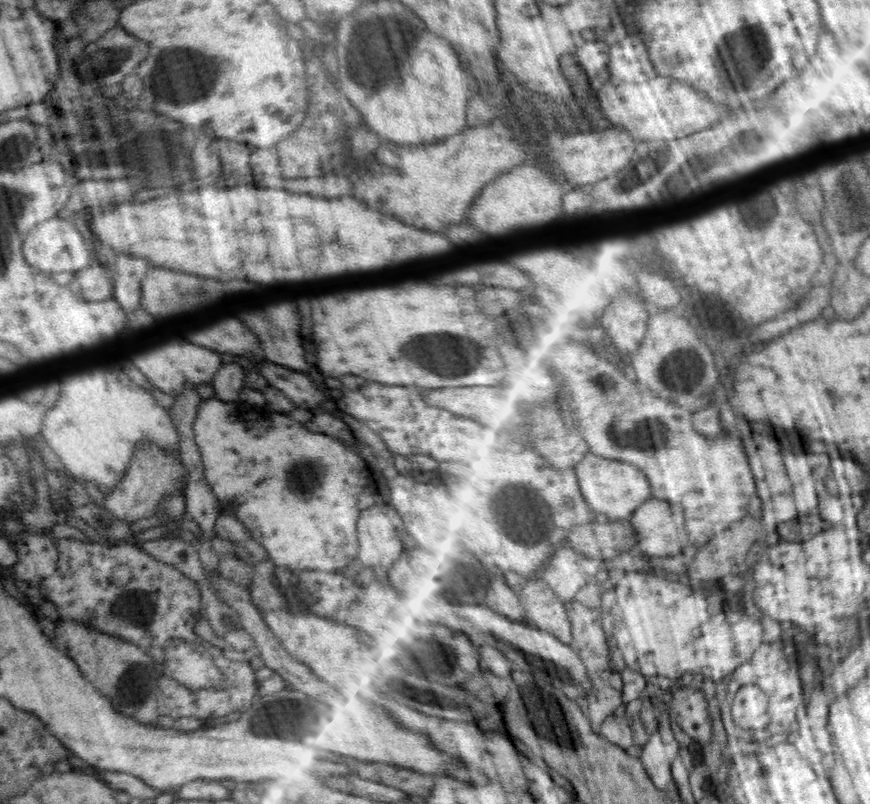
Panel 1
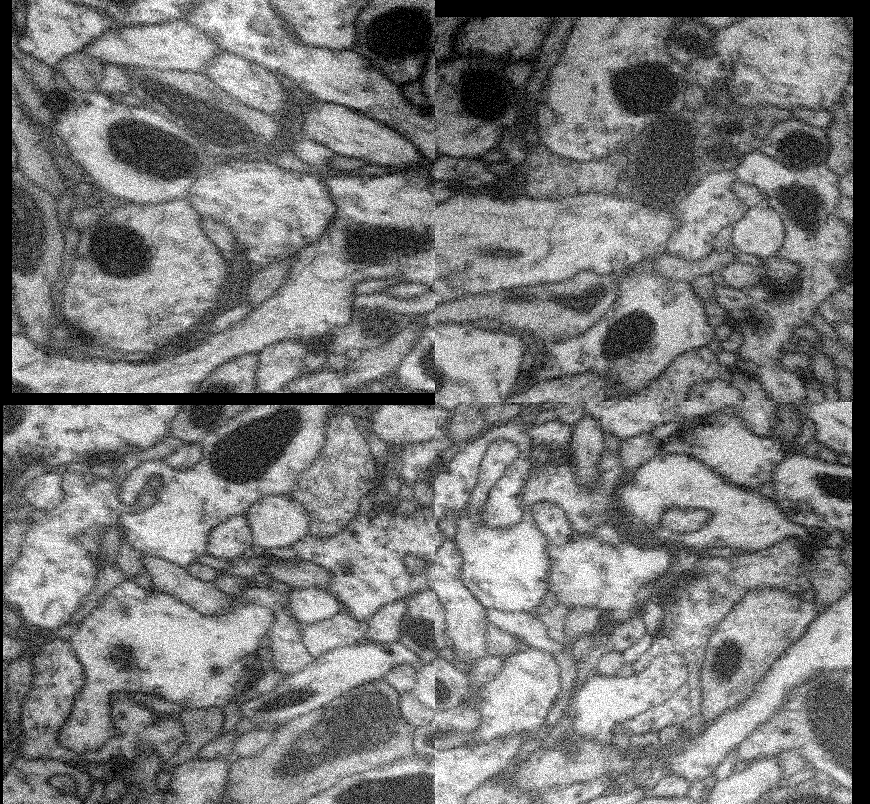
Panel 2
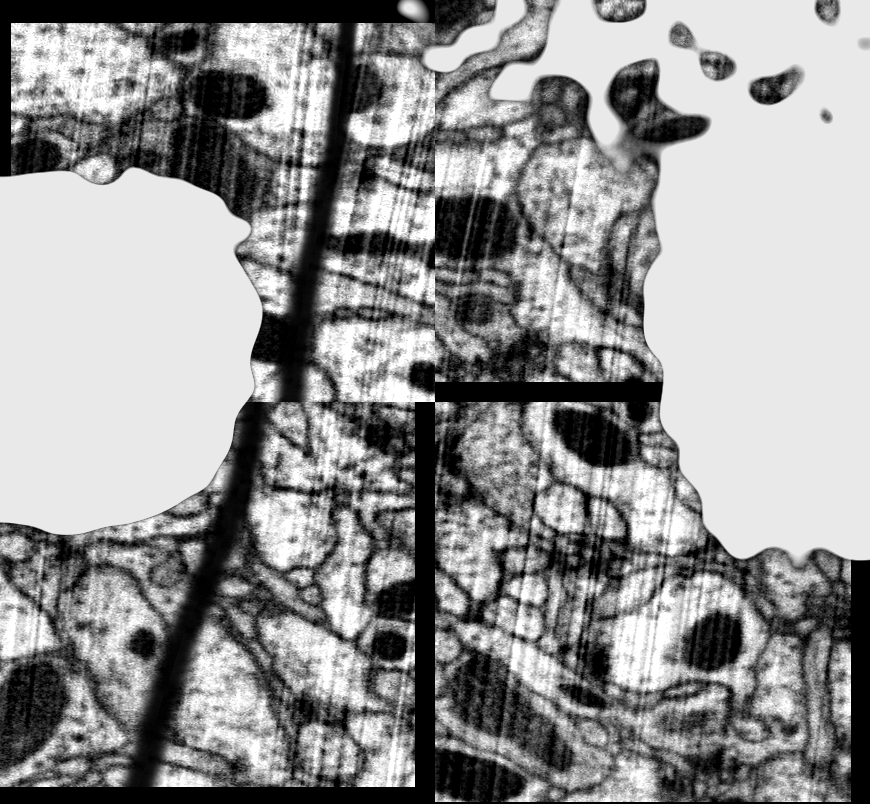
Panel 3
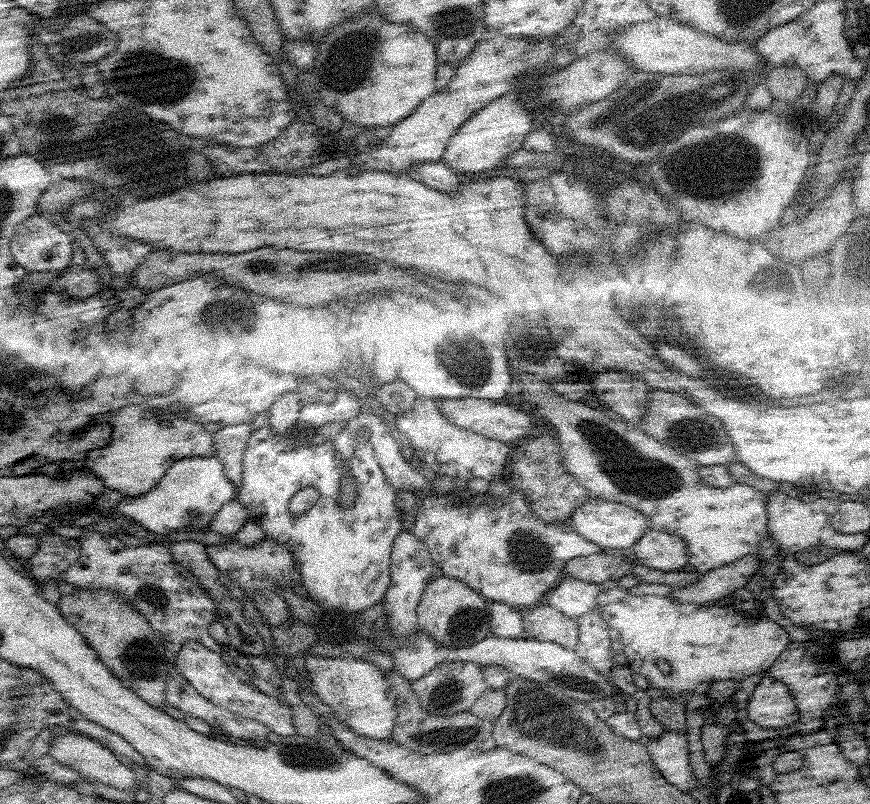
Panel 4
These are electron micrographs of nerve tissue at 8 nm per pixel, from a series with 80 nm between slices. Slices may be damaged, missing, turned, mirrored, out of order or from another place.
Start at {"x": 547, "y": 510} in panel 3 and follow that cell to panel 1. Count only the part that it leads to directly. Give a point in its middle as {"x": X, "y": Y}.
{"x": 613, "y": 488}

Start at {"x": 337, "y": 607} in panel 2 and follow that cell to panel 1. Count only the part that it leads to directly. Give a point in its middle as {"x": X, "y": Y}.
{"x": 569, "y": 570}

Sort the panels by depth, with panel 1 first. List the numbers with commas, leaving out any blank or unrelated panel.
1, 4, 2, 3

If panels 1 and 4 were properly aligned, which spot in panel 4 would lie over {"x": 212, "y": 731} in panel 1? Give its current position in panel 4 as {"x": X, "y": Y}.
{"x": 228, "y": 742}

